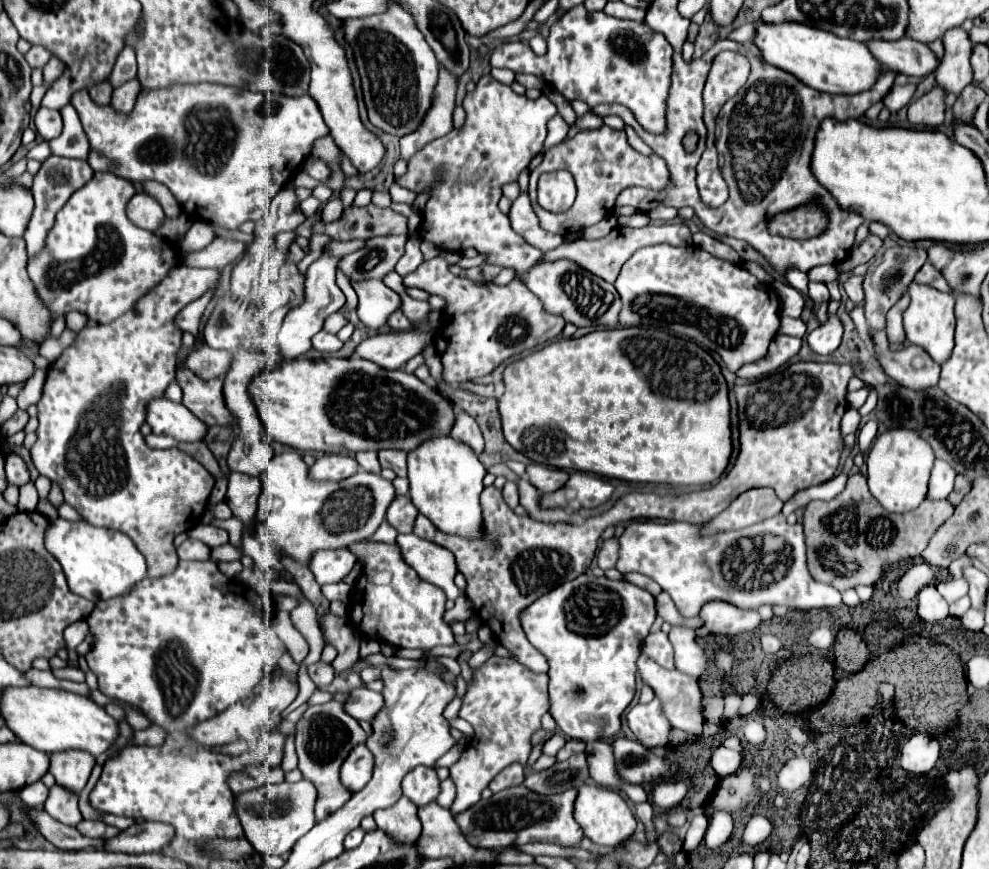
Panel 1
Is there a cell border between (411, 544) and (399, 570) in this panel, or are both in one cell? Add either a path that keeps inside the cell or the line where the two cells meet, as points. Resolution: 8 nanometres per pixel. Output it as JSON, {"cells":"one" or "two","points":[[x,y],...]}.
{"cells":"two","points":[[395,543],[398,543],[404,560],[417,572],[417,575],[422,580],[444,590],[447,599]]}

